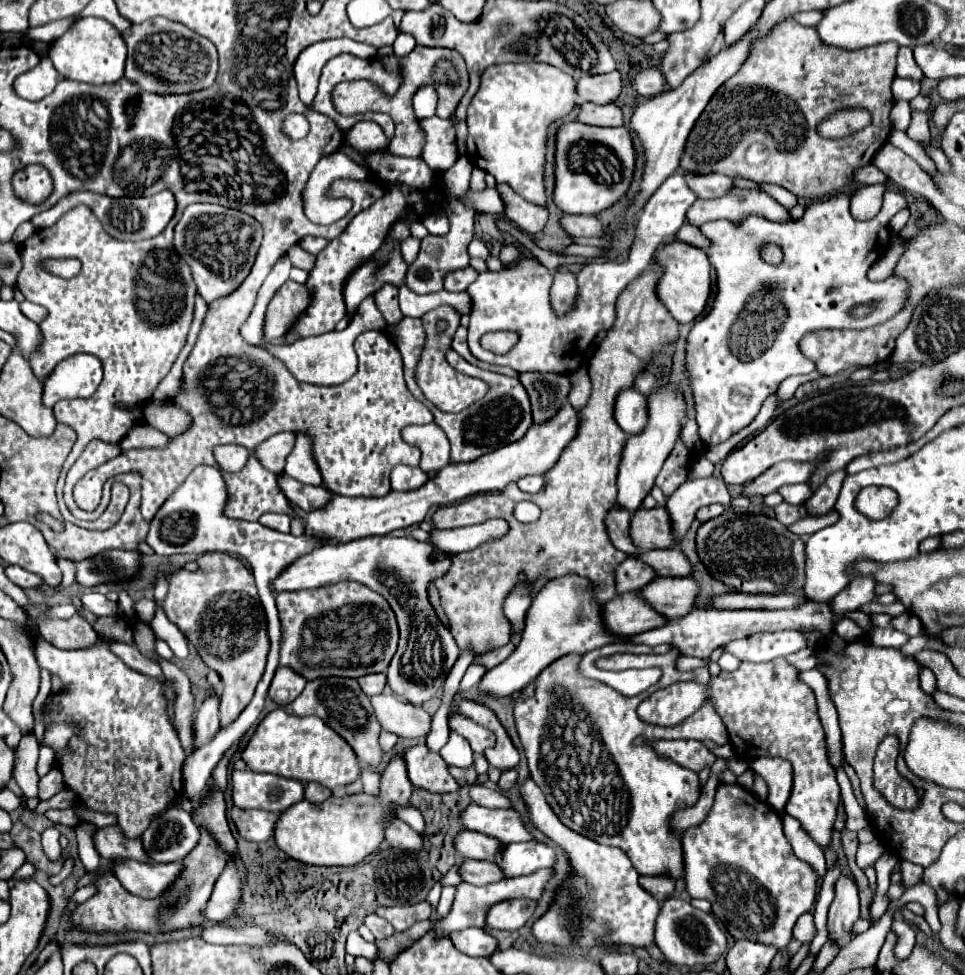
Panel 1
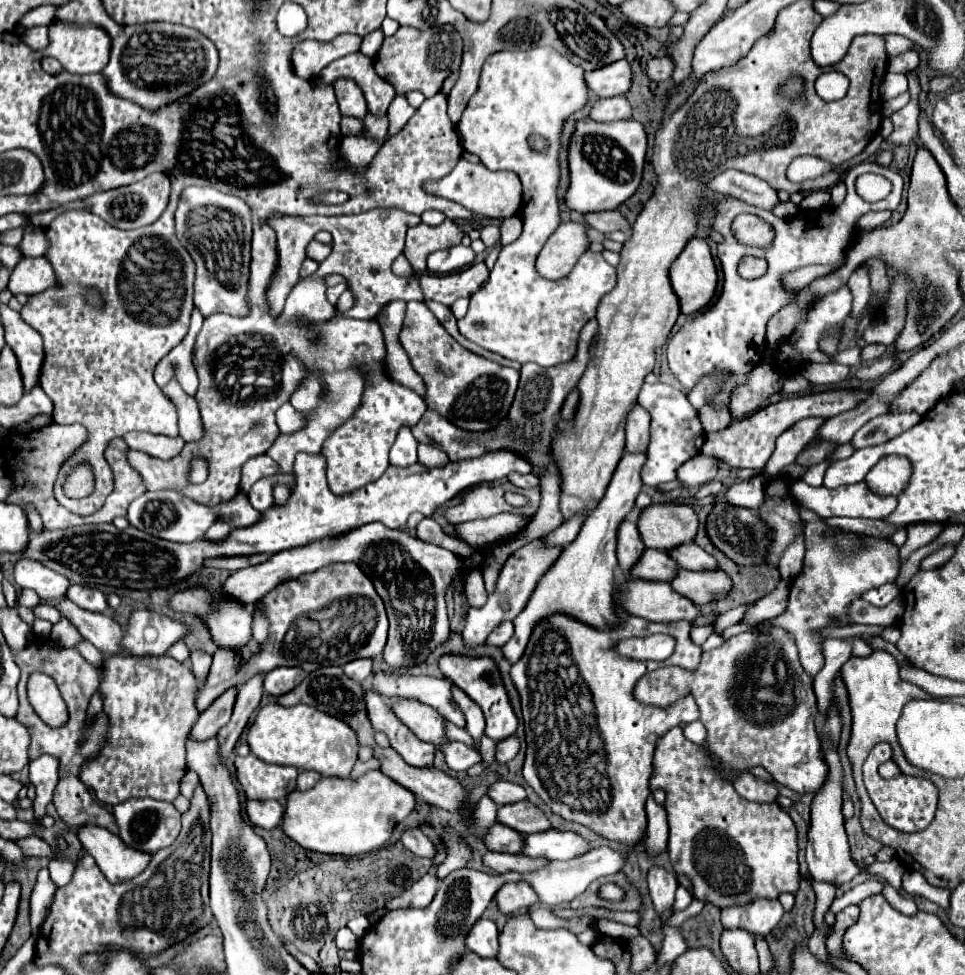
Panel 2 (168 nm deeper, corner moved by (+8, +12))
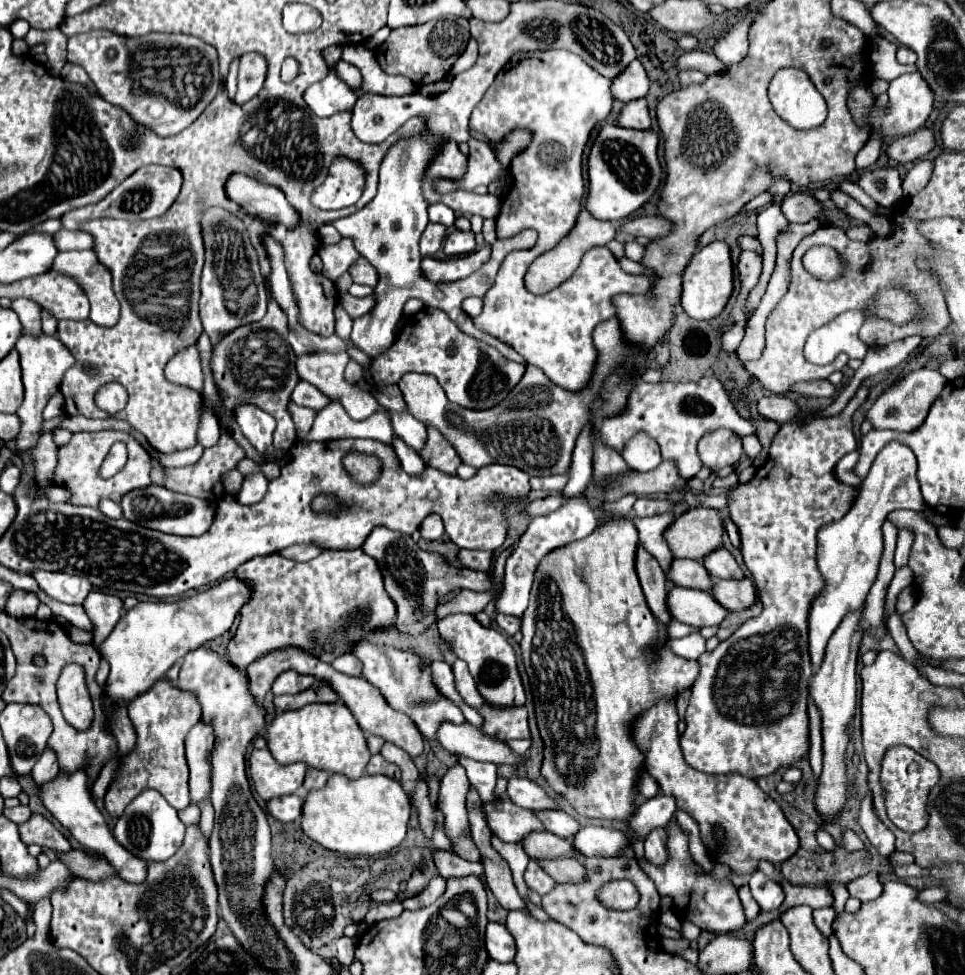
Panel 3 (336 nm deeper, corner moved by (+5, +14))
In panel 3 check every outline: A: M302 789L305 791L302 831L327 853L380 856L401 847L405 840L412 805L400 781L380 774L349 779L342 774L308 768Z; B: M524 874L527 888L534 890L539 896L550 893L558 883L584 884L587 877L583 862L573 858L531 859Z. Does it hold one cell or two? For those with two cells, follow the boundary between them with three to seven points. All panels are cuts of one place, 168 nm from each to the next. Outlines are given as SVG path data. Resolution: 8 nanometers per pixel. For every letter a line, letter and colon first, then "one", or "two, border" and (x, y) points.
A: two, border (332, 774), (322, 787), (305, 792)
B: two, border (538, 860), (547, 872), (556, 883)

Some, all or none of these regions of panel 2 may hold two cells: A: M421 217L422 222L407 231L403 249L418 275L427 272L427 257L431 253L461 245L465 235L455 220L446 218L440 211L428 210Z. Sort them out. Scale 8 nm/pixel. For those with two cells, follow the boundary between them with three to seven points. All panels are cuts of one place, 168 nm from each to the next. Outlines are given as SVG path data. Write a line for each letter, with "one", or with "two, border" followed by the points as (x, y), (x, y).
A: two, border (447, 218), (436, 225), (422, 222)

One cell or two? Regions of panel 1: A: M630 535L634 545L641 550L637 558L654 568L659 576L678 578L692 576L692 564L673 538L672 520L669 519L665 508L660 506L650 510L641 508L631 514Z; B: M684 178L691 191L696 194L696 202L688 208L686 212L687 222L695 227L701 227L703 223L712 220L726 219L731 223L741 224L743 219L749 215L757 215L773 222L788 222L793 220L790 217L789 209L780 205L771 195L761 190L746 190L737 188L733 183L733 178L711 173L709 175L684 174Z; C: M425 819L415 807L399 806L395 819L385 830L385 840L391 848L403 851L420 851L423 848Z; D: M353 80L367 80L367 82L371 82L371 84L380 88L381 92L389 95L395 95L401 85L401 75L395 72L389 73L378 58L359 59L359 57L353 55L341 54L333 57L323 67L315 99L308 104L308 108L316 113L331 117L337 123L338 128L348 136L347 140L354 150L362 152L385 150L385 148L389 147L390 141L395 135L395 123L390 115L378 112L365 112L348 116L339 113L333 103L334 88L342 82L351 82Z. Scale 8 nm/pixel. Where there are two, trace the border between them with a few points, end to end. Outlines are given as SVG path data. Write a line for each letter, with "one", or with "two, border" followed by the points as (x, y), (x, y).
A: two, border (677, 545), (659, 548), (641, 552)
B: two, border (735, 188), (715, 198), (696, 198)
C: two, border (395, 818), (398, 817), (409, 824), (421, 836)
D: two, border (347, 135), (349, 130), (358, 121), (368, 119), (374, 121), (390, 140)

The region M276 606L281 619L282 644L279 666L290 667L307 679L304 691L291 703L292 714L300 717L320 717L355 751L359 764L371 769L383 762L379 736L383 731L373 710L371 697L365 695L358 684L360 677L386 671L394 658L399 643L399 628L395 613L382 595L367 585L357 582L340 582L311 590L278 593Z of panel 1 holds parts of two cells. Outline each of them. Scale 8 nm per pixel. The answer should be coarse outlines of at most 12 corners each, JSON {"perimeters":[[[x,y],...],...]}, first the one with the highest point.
{"perimeters":[[[340,582],[282,592],[279,666],[307,681],[383,673],[388,601]],[[358,680],[307,681],[292,714],[320,717],[371,769],[383,731]]]}

